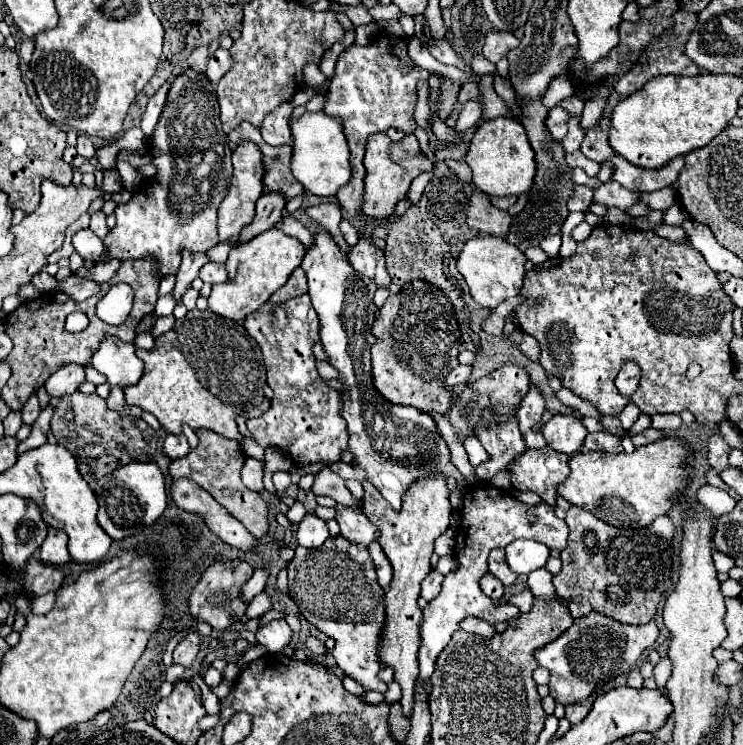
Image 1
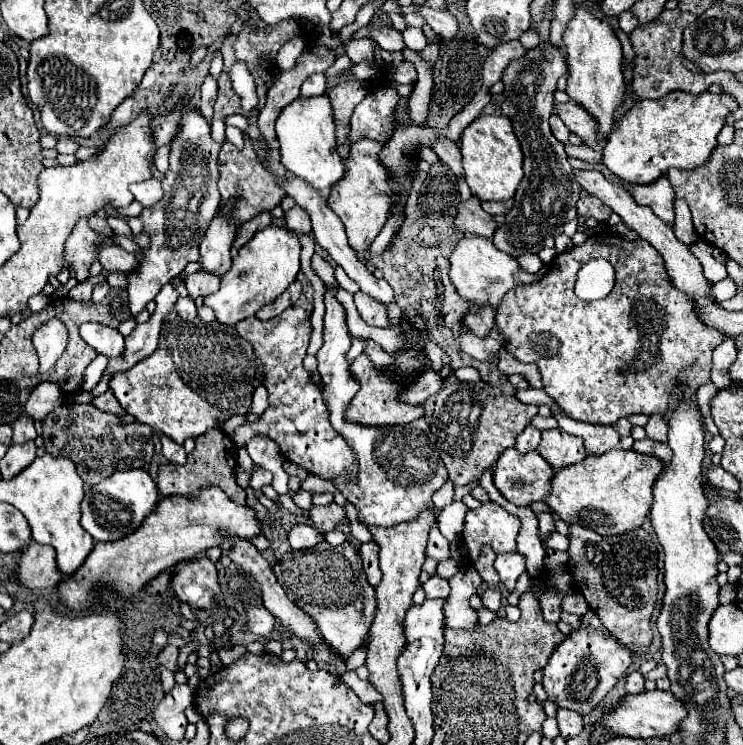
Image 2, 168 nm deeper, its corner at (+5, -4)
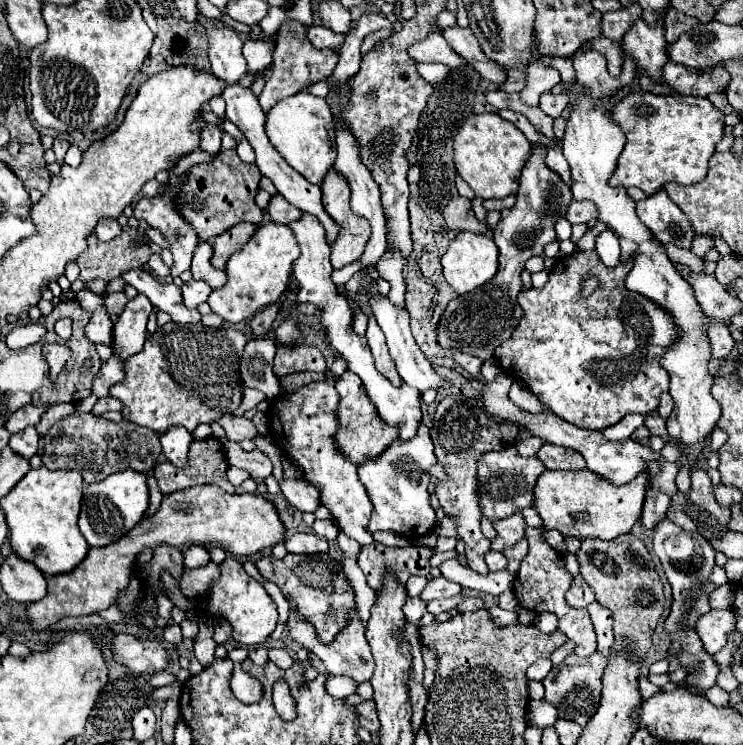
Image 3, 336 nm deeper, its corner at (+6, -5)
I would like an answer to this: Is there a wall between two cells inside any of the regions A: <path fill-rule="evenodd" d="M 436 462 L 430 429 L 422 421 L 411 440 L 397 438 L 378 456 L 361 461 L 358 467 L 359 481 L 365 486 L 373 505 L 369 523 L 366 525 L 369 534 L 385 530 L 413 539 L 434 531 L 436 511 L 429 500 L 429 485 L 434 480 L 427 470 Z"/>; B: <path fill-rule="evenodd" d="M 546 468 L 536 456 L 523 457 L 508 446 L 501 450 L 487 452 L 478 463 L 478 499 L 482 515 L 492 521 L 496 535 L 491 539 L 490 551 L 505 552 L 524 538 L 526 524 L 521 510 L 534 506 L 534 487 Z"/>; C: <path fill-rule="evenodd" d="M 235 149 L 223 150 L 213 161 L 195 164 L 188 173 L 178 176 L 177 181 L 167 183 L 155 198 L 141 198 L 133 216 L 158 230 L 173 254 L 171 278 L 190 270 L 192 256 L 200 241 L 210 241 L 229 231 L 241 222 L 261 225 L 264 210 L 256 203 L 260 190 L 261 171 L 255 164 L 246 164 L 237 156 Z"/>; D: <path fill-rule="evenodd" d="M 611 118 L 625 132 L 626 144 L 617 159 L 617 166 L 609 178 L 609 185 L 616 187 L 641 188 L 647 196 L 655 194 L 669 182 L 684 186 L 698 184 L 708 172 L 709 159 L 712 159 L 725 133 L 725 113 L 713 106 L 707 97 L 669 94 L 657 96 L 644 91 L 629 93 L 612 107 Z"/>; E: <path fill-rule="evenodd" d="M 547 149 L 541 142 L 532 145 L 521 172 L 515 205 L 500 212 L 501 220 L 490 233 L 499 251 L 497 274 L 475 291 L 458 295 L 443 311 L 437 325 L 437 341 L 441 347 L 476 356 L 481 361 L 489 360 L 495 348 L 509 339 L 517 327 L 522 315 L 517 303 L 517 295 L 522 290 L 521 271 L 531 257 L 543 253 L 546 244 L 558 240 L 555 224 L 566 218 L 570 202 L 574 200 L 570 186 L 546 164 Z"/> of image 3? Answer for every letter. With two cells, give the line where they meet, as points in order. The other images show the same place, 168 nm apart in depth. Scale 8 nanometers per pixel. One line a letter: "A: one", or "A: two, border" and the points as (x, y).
A: one
B: two, border (519, 512), (517, 511), (492, 521)
C: two, border (188, 173), (175, 203), (179, 212), (197, 233), (199, 241)
D: one
E: one

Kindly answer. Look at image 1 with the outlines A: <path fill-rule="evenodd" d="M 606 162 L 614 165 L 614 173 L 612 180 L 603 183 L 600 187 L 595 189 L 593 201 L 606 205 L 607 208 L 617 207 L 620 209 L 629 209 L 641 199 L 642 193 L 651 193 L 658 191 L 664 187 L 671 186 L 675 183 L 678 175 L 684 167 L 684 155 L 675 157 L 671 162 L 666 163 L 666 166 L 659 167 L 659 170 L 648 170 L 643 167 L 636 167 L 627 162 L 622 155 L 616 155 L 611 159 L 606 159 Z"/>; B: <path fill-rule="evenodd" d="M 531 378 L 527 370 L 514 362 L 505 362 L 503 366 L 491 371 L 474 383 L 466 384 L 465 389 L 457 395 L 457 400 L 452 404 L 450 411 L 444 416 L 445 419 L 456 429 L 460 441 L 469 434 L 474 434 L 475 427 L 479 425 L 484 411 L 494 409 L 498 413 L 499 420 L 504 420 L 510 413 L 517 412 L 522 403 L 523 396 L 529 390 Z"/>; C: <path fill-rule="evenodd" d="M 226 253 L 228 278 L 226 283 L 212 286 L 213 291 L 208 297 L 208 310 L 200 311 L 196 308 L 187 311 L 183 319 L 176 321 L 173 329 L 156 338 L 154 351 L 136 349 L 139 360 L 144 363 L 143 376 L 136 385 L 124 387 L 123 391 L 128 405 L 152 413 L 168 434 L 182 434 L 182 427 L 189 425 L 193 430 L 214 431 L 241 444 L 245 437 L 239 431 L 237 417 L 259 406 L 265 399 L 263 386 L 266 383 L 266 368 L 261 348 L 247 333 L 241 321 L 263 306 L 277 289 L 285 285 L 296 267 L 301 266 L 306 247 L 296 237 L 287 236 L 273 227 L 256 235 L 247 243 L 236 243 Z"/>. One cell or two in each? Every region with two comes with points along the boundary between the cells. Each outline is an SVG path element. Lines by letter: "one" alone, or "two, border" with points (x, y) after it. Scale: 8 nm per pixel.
A: two, border (612, 180), (620, 182), (630, 190), (642, 192)
B: one
C: two, border (208, 310), (210, 309), (217, 314), (240, 321)

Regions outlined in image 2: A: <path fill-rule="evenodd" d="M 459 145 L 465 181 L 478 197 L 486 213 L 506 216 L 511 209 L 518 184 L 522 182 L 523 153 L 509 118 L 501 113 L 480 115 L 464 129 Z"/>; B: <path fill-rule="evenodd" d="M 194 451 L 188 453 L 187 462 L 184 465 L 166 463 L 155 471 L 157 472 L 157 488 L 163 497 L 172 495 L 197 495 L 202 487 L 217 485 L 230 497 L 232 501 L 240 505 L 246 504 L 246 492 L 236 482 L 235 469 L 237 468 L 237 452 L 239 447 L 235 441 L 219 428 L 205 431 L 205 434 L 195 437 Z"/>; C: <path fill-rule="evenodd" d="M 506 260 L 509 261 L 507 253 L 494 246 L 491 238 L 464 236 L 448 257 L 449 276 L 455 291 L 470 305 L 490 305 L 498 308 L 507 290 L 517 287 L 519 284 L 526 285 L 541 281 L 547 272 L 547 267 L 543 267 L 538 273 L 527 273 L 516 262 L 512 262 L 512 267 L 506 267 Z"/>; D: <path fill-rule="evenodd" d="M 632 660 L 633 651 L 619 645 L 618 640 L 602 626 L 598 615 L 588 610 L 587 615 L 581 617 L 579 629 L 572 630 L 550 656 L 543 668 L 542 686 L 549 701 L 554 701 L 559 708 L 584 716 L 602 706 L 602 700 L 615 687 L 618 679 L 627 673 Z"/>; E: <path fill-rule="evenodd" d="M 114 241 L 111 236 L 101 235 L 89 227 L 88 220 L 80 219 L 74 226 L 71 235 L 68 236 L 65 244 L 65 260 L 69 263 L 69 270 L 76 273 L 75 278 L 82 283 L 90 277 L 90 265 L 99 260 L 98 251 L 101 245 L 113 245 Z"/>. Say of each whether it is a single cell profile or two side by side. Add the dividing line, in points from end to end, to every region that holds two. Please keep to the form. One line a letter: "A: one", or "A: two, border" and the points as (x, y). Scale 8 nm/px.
A: two, border (511, 199), (496, 201), (481, 202)
B: one
C: one
D: one
E: one

